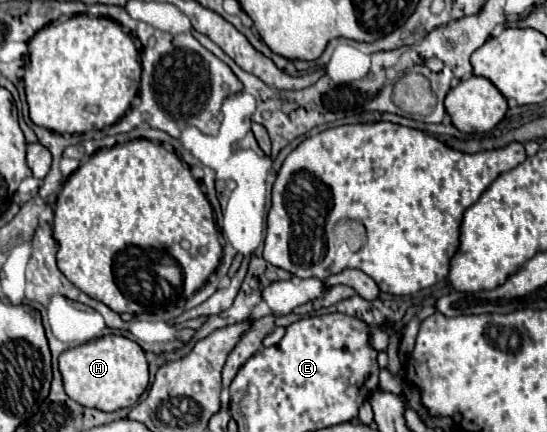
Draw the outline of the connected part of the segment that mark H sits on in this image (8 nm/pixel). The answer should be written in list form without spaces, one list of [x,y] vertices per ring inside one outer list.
[[[122,334],[102,336],[88,344],[70,348],[58,358],[60,374],[66,394],[82,406],[114,412],[118,408],[134,406],[138,396],[148,388],[148,362],[144,350]]]

